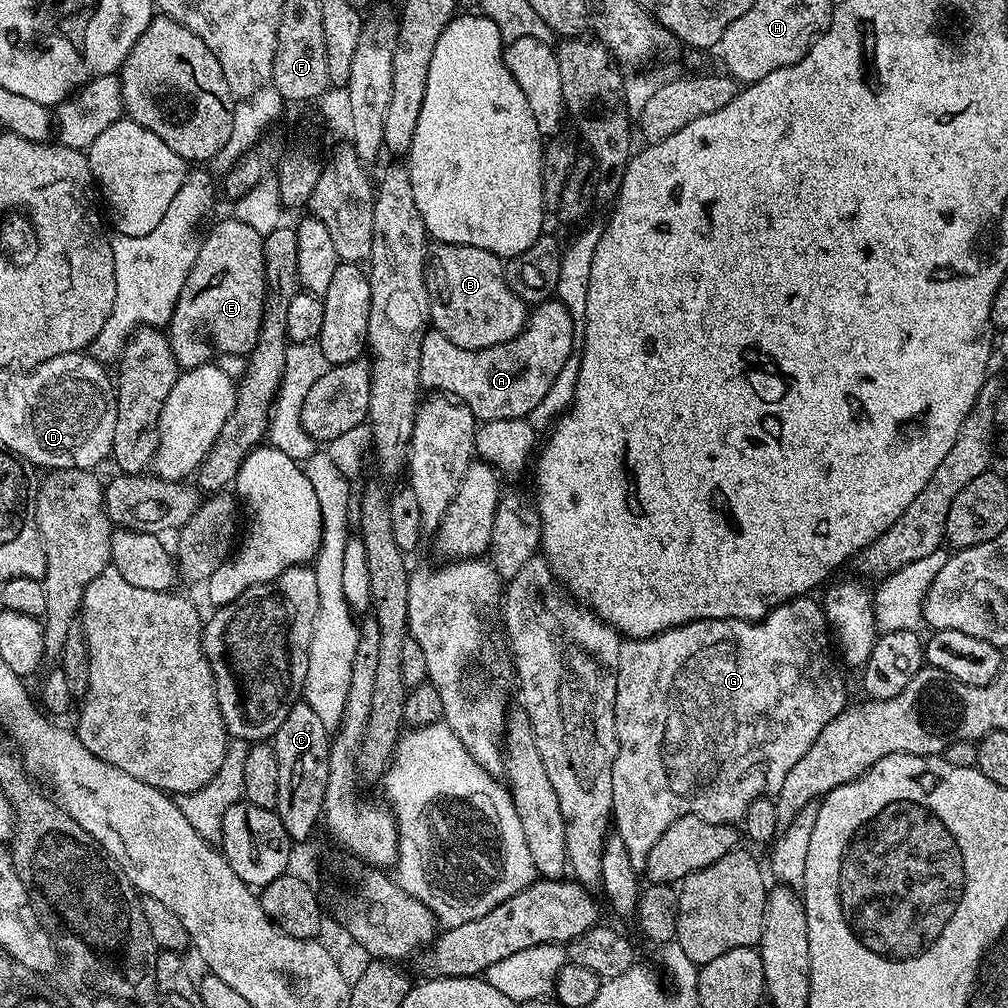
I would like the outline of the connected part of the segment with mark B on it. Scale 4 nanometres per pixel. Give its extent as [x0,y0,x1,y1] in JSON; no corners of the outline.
[424,242,530,348]

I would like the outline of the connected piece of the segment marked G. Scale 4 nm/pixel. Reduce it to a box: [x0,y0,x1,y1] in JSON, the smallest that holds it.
[612,620,846,874]

